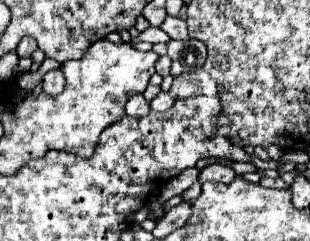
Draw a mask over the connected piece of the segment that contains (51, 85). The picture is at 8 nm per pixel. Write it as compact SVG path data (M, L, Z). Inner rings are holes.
M59 68L51 70L51 72L47 72L43 76L43 92L45 94L55 96L55 94L63 92L63 88L65 88L65 76L63 76L63 72Z

